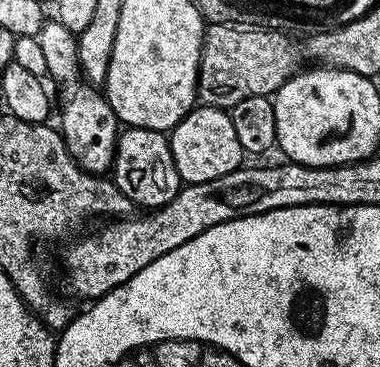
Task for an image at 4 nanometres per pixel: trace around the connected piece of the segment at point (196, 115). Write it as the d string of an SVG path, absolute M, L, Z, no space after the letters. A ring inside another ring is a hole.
M201 105L187 114L168 134L171 155L185 185L207 183L242 168L247 154L235 136L228 112L214 105Z

